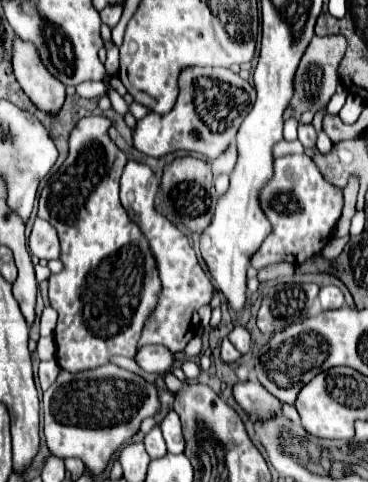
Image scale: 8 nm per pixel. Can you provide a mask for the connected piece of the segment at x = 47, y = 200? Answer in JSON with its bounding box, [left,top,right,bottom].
[39,115,161,373]

